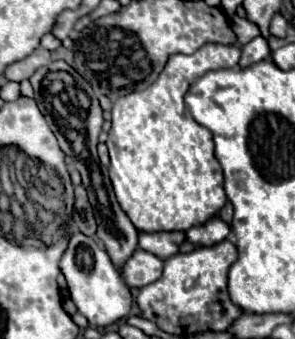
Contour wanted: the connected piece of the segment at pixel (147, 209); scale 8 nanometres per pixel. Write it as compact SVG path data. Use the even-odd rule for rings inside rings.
M206 43L192 55L172 55L160 73L160 77L144 91L134 91L114 101L112 105L112 129L108 131L110 149L110 181L116 199L124 213L130 217L134 227L142 233L158 231L188 231L190 227L206 223L214 217L226 203L224 193L224 173L214 155L212 133L194 121L190 115L184 95L190 91L198 77L204 77L214 69L234 69L238 67L240 47Z

